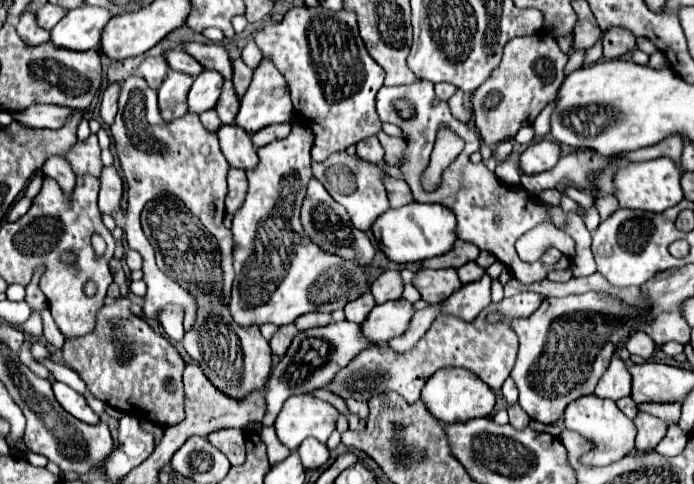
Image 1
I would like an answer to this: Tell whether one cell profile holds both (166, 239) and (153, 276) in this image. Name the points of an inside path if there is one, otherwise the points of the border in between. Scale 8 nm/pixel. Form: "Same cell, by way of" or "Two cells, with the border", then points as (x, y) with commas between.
Two cells, with the border (142, 227), (144, 234), (148, 237), (152, 248), (155, 250), (158, 268), (165, 275), (168, 275), (168, 278), (179, 282), (180, 285)

